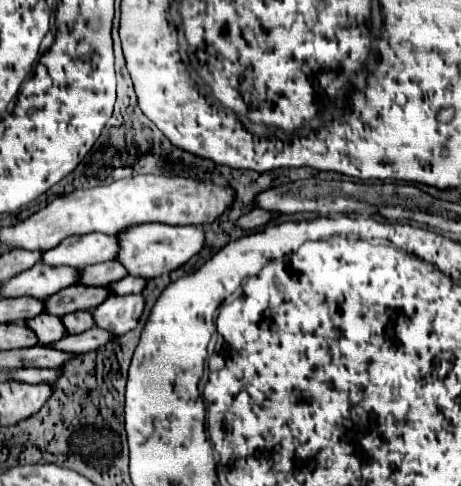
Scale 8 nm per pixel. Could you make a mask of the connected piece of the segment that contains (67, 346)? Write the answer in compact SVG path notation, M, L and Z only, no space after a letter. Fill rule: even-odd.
M89 328L81 334L75 334L75 336L65 336L53 344L47 344L47 348L51 350L59 350L59 352L69 352L69 354L75 354L75 352L89 352L93 348L99 348L101 344L105 344L109 340L109 332L105 330L99 330L99 328Z

